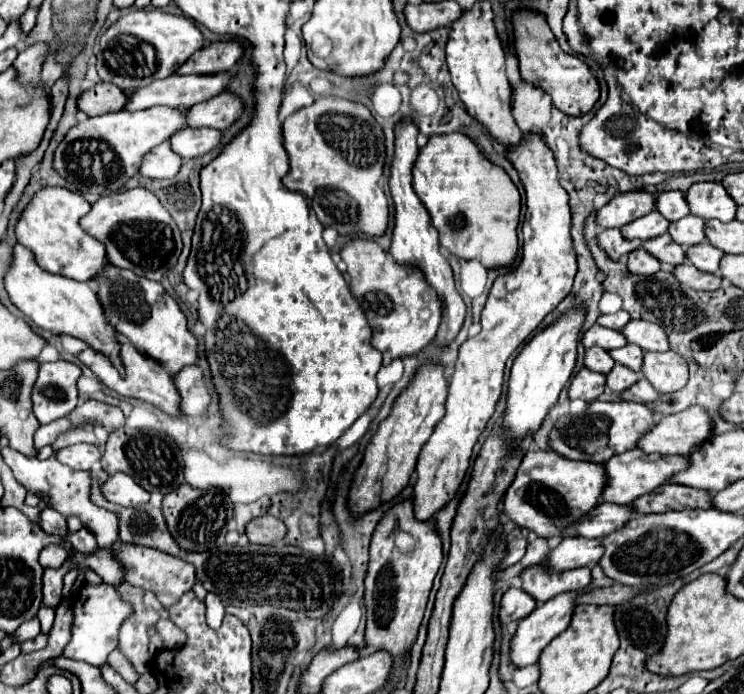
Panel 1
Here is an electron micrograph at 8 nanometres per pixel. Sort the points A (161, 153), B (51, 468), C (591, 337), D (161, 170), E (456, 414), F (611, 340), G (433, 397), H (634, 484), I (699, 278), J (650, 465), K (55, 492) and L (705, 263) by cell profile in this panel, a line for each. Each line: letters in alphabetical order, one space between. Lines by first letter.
A D
B K
C F
E
G
H J
I
L

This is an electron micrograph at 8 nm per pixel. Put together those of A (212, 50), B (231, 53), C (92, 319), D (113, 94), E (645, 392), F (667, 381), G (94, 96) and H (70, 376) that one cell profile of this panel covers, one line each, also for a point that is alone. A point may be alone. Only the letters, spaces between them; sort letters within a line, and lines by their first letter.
A B
C
D G
E
F
H

